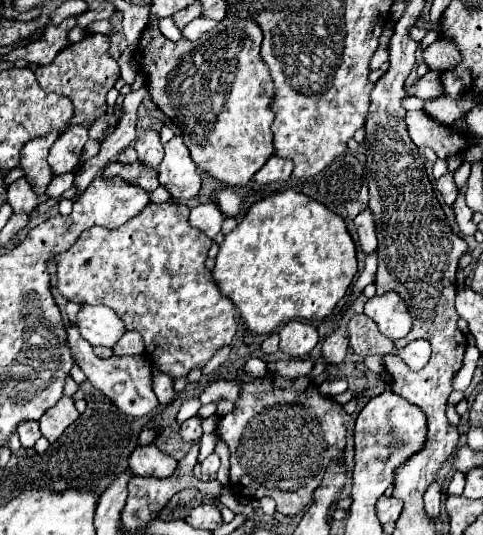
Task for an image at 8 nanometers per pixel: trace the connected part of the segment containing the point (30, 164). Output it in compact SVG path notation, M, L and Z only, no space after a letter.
M45 135L41 139L29 141L21 149L21 169L25 171L25 179L29 181L29 185L39 197L45 193L45 187L53 177L53 171L49 171L49 165L47 165L47 155L55 139L57 135Z

